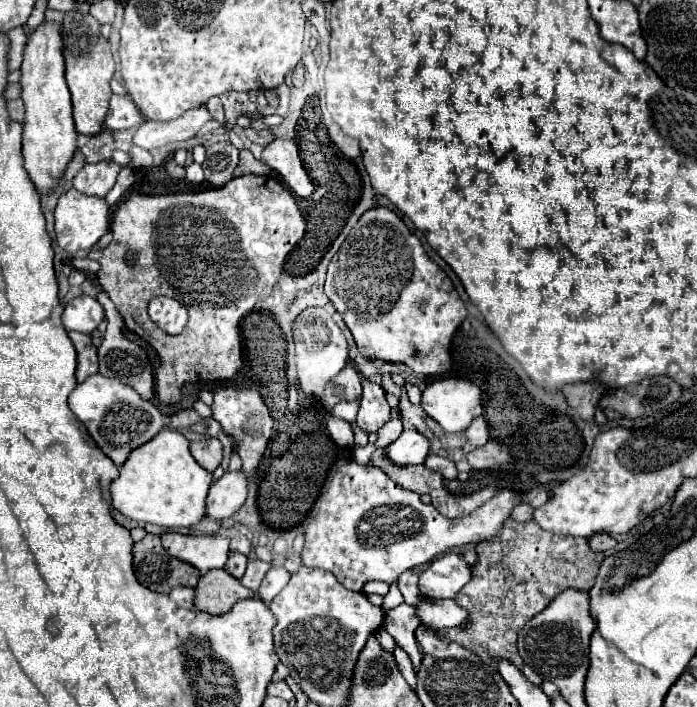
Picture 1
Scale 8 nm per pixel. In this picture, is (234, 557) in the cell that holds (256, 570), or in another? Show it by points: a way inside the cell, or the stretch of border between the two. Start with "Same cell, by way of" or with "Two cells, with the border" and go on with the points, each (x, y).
Two cells, with the border (241, 580), (241, 578), (244, 576), (244, 573), (246, 572), (247, 564), (249, 563), (249, 560), (251, 558)

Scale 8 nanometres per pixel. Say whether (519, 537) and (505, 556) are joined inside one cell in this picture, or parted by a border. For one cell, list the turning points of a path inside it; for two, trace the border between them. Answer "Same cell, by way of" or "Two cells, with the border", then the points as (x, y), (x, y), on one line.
Same cell, by way of (520, 553)

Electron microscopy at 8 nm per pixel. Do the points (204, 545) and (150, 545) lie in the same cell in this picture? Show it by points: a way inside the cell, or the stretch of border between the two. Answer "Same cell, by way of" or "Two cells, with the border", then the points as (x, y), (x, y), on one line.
Two cells, with the border (159, 536), (164, 549), (172, 557), (193, 565), (200, 571), (201, 575)

